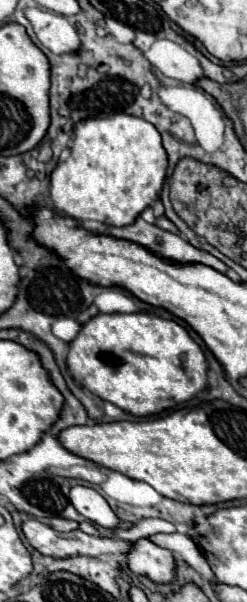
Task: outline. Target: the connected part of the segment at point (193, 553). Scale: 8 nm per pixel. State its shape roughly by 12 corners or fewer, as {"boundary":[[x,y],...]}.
{"boundary":[[180,532],[150,540],[182,556],[196,572],[214,582],[198,546]]}

